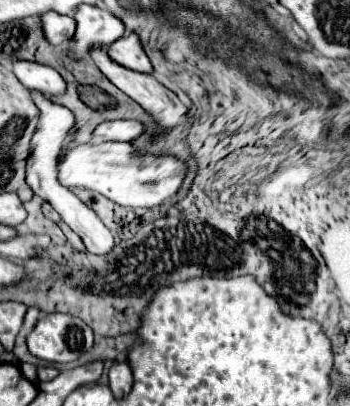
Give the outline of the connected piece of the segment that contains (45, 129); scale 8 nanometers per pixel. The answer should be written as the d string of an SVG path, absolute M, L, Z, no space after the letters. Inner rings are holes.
M39 93L35 97L35 105L39 107L41 115L39 115L35 135L31 139L31 155L29 155L29 161L27 161L27 183L35 191L35 195L39 195L43 201L51 203L51 207L61 215L61 219L83 239L89 253L107 255L107 253L113 251L113 245L115 245L111 231L103 225L103 221L97 217L97 213L93 209L89 209L69 189L65 189L61 183L57 183L57 155L63 147L63 141L65 141L69 129L75 123L73 113L67 107L55 105L53 101L49 101L47 97L43 97Z

